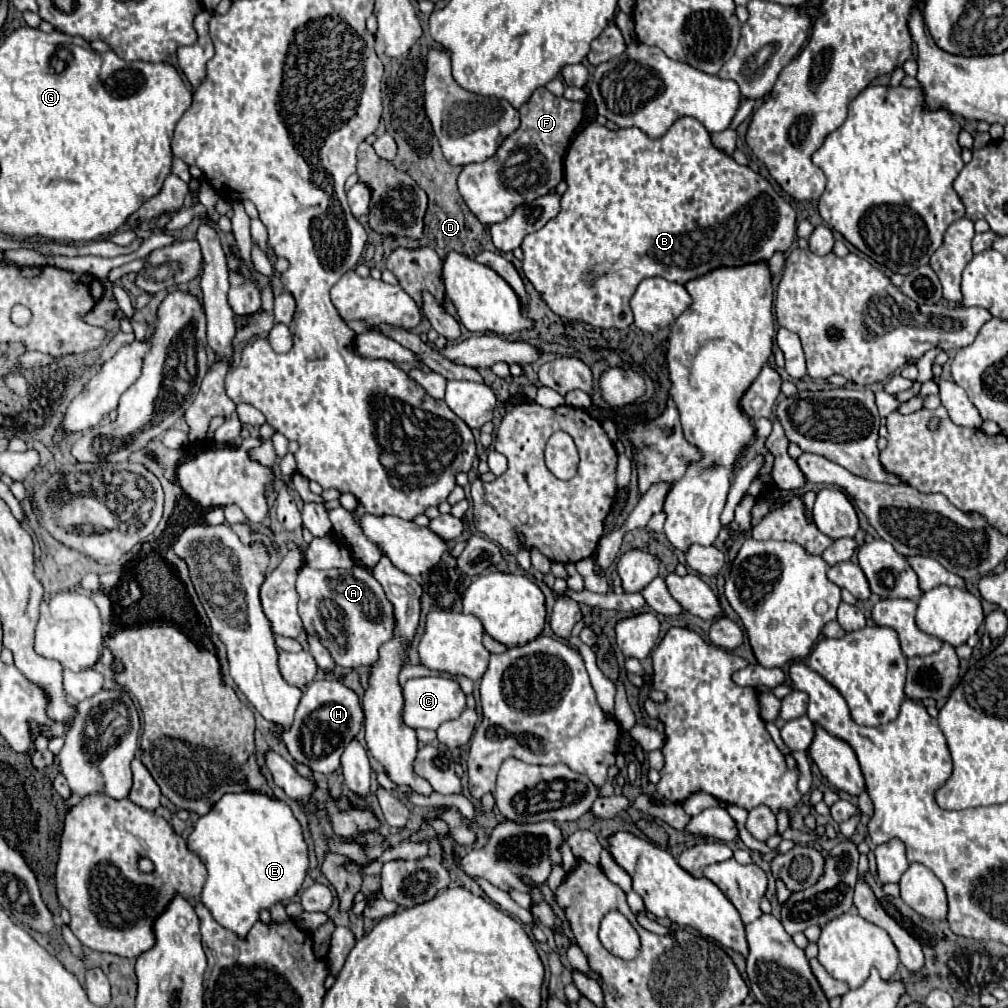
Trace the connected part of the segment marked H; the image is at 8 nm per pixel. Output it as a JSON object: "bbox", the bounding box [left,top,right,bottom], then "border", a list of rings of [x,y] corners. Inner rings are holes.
{"bbox":[274,680,364,774],"border":[[[312,680],[294,716],[294,726],[284,732],[274,726],[286,744],[290,756],[296,762],[306,764],[316,774],[332,774],[340,766],[340,756],[344,748],[356,738],[364,724],[364,712],[360,698],[354,690],[346,688],[340,680]]]}

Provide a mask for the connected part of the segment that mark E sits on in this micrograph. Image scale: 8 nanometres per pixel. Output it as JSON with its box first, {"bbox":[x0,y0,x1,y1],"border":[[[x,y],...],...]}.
{"bbox":[188,792,310,938],"border":[[[252,792],[222,796],[222,800],[196,822],[188,836],[188,848],[200,856],[208,870],[200,896],[202,904],[220,926],[238,938],[246,938],[250,928],[260,920],[262,910],[292,900],[302,888],[310,866],[302,826],[288,804]]]}

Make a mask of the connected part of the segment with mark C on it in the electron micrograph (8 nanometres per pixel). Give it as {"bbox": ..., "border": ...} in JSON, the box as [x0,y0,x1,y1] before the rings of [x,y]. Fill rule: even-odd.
{"bbox":[402,676,466,730],"border":[[[426,676],[426,678],[414,678],[404,684],[404,712],[402,722],[410,728],[428,728],[436,730],[442,722],[454,720],[462,714],[466,708],[466,698],[460,686],[454,680],[440,678],[440,676]]]}

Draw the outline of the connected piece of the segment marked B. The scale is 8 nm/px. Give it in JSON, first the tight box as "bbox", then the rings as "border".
{"bbox":[522,118,796,328],"border":[[[682,118],[672,124],[672,128],[658,140],[648,138],[640,128],[620,128],[620,130],[608,130],[606,126],[592,122],[584,130],[578,132],[578,136],[572,140],[566,160],[564,160],[564,180],[568,182],[568,190],[562,196],[562,210],[556,218],[552,218],[544,228],[528,234],[522,242],[522,270],[524,276],[534,284],[538,292],[542,292],[544,300],[548,306],[562,318],[568,320],[580,320],[588,322],[598,328],[628,328],[634,318],[630,310],[630,298],[638,284],[644,278],[650,276],[660,276],[676,284],[686,284],[688,280],[700,278],[716,268],[728,268],[728,266],[746,266],[746,264],[756,264],[756,262],[768,262],[774,252],[786,252],[790,244],[794,242],[796,234],[796,212],[794,208],[772,188],[768,180],[764,180],[758,172],[754,172],[748,166],[738,164],[732,156],[724,154],[710,142],[710,134],[698,120],[694,118]]]}

